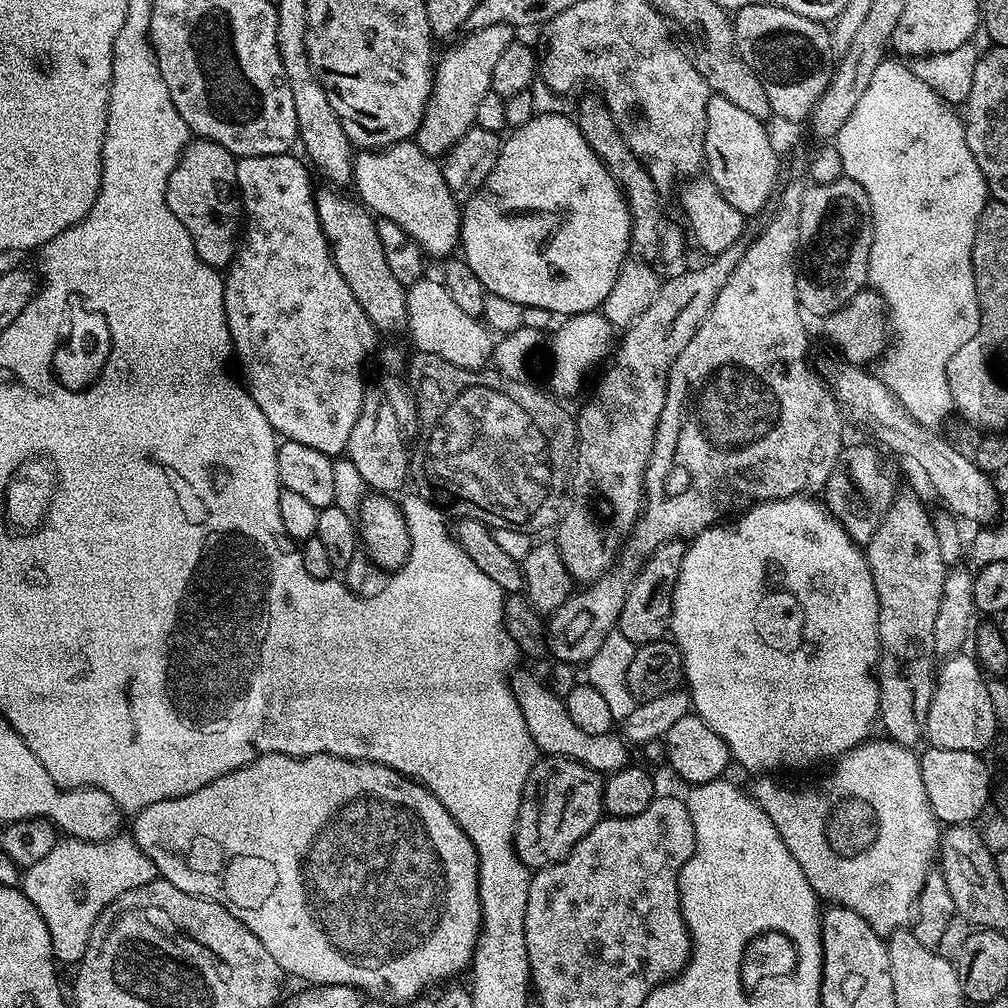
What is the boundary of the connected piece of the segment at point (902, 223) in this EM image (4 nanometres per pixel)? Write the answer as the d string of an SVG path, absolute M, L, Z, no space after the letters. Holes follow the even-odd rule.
M885 58L880 61L879 66L874 70L874 78L870 78L870 86L866 86L866 94L862 94L862 98L858 98L858 106L854 106L850 118L846 118L842 130L838 130L838 134L834 137L834 147L842 158L844 176L847 179L858 182L858 186L862 186L862 190L869 193L873 191L874 186L872 184L876 184L872 218L872 245L868 259L868 280L880 299L884 301L886 319L890 325L890 343L879 357L878 363L875 365L877 368L874 369L874 375L893 392L894 397L912 418L916 419L922 426L936 430L941 427L939 424L947 418L948 411L951 413L954 408L946 378L947 362L961 349L963 343L970 342L978 334L980 299L976 293L976 279L972 269L972 247L976 237L976 221L980 219L980 208L976 206L983 205L989 199L990 193L984 175L978 168L978 162L974 162L974 154L970 154L970 146L966 142L966 134L964 133L964 121L958 115L957 109L953 105L947 104L938 94L934 94L934 90L930 90L930 86L926 86L926 82L922 82L922 78L918 78L912 73L911 67L907 63L901 62L899 59L896 60ZM888 251L897 252L897 256L892 256L887 260L884 255Z

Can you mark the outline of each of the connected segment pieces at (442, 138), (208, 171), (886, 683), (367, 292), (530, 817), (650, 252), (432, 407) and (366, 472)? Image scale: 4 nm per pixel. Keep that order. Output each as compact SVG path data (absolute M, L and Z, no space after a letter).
M510 24L486 26L477 32L469 31L465 40L460 40L444 57L439 57L432 78L432 93L428 95L428 105L424 117L414 137L414 142L433 158L443 157L473 127L478 114L478 102L492 91L494 65L498 54L514 42L514 29Z
M193 139L180 155L180 161L170 174L166 186L166 202L174 218L178 218L178 222L182 222L182 226L186 226L192 236L194 250L198 250L198 258L202 258L202 262L217 270L227 269L235 260L238 237L242 232L242 201L236 186L236 161L237 157L212 140Z
M903 494L891 503L864 549L879 602L878 718L889 739L904 748L915 749L922 736L916 733L912 702L920 702L920 692L929 691L934 683L934 621L948 564L938 542L933 517L916 497Z
M324 186L321 192L319 189L315 193L318 222L328 240L328 247L332 249L334 262L377 333L396 332L399 328L401 331L408 322L406 286L398 282L398 278L394 278L394 273L390 271L386 253L382 250L382 241L378 239L373 213L359 199L351 195L343 196L340 192L343 191Z
M549 755L537 759L528 775L516 819L514 851L525 869L539 870L547 864L557 864L601 820L604 812L604 782L605 777L601 773L577 760Z
M591 94L580 104L580 109L574 113L576 125L586 138L590 150L594 150L597 158L606 166L624 193L624 201L628 203L628 212L632 215L632 239L630 248L639 259L652 262L657 259L660 250L660 192L658 184L645 168L643 162L636 156L634 150L620 133L620 127L614 122L610 110L599 95Z
M417 351L416 357L412 356L407 361L406 379L416 395L418 418L421 429L431 430L436 427L449 406L456 403L458 394L470 386L490 386L490 390L502 390L514 398L514 402L525 402L529 399L528 388L520 378L503 376L495 366L485 366L479 370L474 368L459 368L454 362L446 362L446 358L438 358L438 354Z
M379 390L369 391L364 397L364 405L358 414L358 422L354 422L354 430L350 430L350 442L346 449L347 459L354 462L358 474L362 474L365 485L380 494L396 494L396 491L408 480L408 448L402 430L398 430L398 418L394 418L394 410L390 410L390 402L384 400L384 393Z

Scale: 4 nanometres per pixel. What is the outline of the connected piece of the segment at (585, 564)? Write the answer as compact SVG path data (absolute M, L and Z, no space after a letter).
M738 242L711 257L707 261L709 264L692 268L689 272L680 272L669 280L665 279L654 302L650 302L644 313L623 329L621 336L624 337L621 340L619 337L611 353L610 363L603 369L604 377L597 382L588 405L581 410L580 416L575 417L576 451L574 471L570 476L570 503L563 509L554 537L556 549L573 581L587 586L605 575L611 569L608 567L618 560L632 529L636 527L645 501L644 472L653 459L652 447L656 444L656 427L659 426L660 415L664 412L664 399L667 401L670 396L672 366L676 363L678 354L686 350L686 342L694 338L698 326L714 306L719 291L738 266L744 251L745 245Z

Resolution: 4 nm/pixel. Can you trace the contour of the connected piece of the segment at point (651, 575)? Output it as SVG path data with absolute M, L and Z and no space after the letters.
M683 539L667 540L658 545L639 565L637 574L627 585L628 593L620 611L618 631L626 634L634 645L649 644L655 640L665 639L672 618L672 595L682 570L682 558L686 544Z

